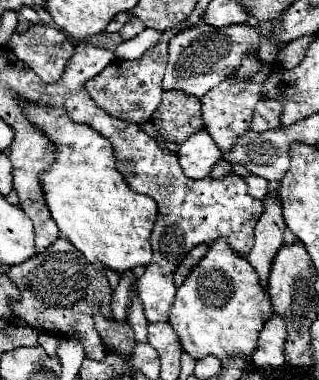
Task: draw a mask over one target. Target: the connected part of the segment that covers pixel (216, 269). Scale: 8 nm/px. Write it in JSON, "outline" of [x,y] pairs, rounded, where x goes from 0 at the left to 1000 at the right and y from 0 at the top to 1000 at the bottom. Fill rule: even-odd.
{"outline":[[[702,629],[658,645],[646,676],[602,708],[589,734],[558,755],[552,792],[533,813],[533,850],[564,887],[571,918],[608,945],[671,934],[683,945],[734,929],[790,934],[828,839],[853,829],[840,761],[809,750],[796,703],[746,676]]]}

